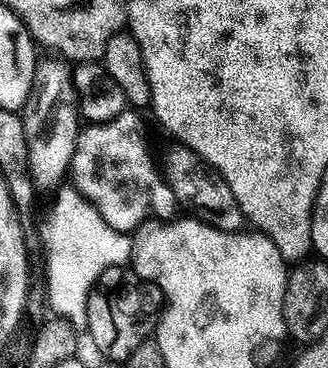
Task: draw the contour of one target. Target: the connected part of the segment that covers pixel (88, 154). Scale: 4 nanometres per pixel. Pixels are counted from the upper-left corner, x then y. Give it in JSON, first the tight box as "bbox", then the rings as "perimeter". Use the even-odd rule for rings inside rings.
{"bbox":[69,110,171,233],"perimeter":[[[134,110],[122,112],[114,120],[103,124],[87,123],[80,132],[80,150],[72,154],[72,162],[69,166],[69,177],[73,187],[77,188],[81,196],[93,206],[97,212],[112,226],[112,230],[133,233],[145,220],[155,216],[165,217],[166,199],[171,199],[171,189],[164,176],[158,173],[158,164],[146,145],[146,124],[141,120],[139,113]]]}

